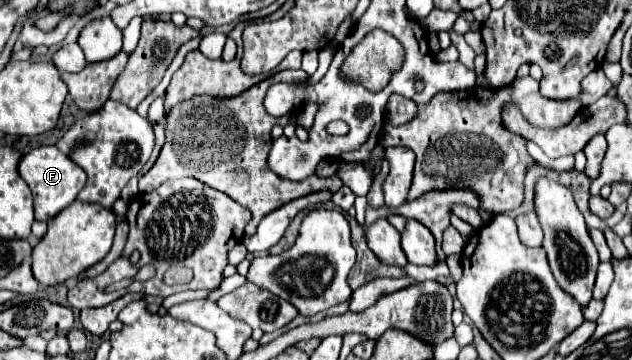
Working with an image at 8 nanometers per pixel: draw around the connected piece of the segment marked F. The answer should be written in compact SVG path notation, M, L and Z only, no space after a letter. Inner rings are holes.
M39 146L29 154L25 154L19 162L19 174L33 192L35 220L43 220L43 222L51 220L55 214L67 208L77 198L77 194L81 192L87 180L85 172L71 158L65 158L65 154L57 150L57 146Z

